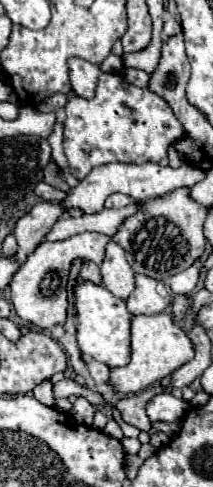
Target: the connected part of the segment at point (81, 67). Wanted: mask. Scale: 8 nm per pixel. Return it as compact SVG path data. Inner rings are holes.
M70 58L68 60L68 72L70 72L70 84L72 84L72 92L78 98L86 98L90 100L94 96L96 90L96 82L100 72L100 66L90 64L82 58Z

